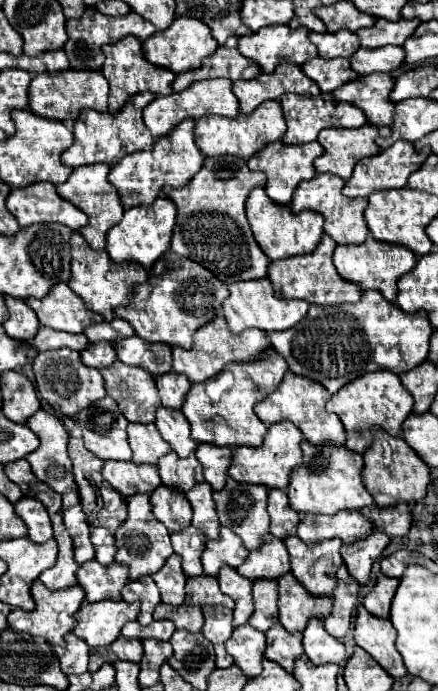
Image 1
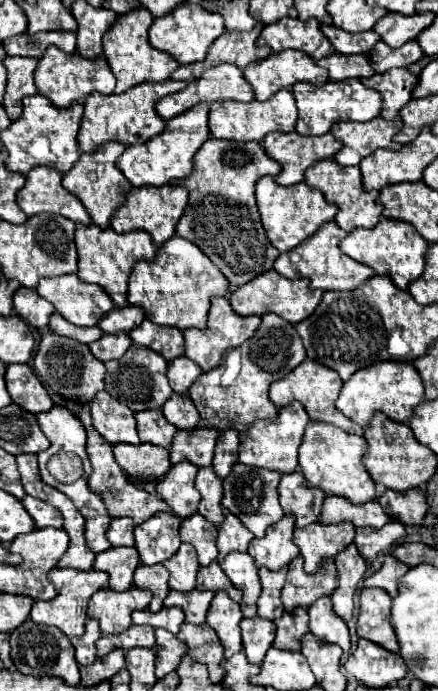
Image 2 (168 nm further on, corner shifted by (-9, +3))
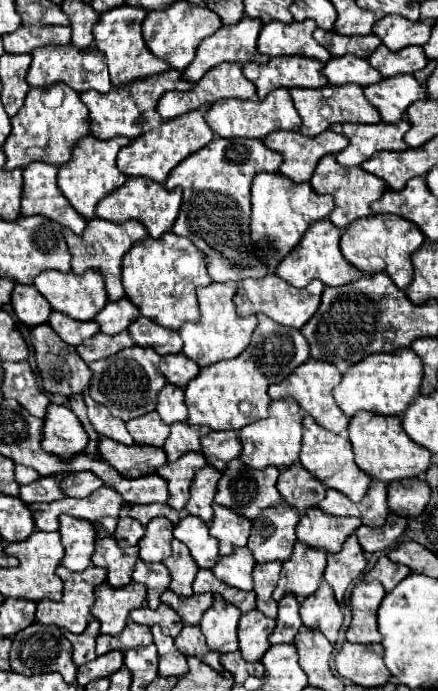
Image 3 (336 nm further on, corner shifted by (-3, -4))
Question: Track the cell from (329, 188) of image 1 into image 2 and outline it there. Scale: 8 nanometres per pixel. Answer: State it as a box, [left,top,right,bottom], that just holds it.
[305,160,383,234]

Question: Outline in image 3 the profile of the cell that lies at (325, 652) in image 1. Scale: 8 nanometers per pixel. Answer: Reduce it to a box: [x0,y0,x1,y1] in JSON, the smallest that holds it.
[301,581,343,643]

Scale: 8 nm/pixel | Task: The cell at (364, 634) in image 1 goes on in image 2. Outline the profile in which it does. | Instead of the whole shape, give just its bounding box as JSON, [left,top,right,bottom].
[357,588,401,654]

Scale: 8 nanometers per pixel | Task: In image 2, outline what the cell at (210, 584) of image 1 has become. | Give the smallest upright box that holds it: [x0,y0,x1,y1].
[197,562,241,602]

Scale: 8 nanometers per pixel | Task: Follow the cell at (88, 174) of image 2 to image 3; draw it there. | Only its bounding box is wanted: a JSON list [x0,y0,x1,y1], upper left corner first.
[59,135,129,219]

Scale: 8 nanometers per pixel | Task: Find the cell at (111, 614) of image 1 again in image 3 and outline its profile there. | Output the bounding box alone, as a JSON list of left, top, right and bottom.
[91,583,145,635]

